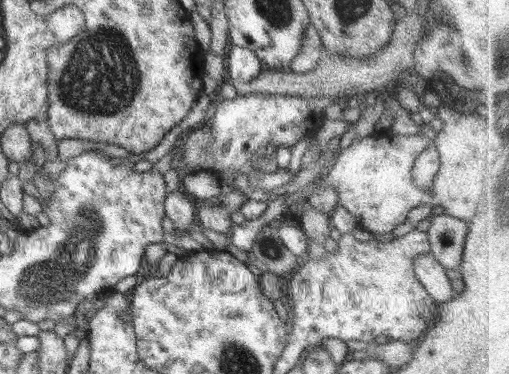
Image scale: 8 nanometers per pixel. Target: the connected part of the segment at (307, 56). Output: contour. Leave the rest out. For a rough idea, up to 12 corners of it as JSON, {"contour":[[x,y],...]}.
{"contour":[[305,29],[301,50],[287,68],[312,72],[324,54],[318,30]]}

